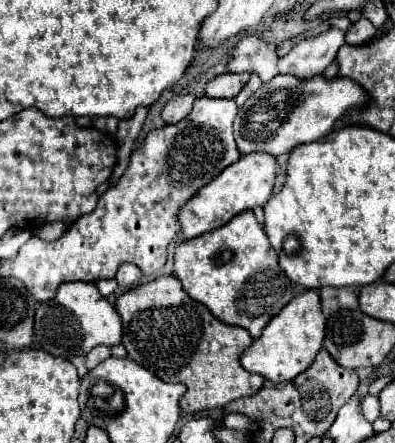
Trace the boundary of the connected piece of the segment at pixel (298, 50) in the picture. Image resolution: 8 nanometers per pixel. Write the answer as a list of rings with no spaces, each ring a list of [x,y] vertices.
[[[329,28],[317,38],[301,40],[287,56],[279,60],[279,74],[293,74],[297,78],[311,78],[321,74],[345,44],[345,32]]]

